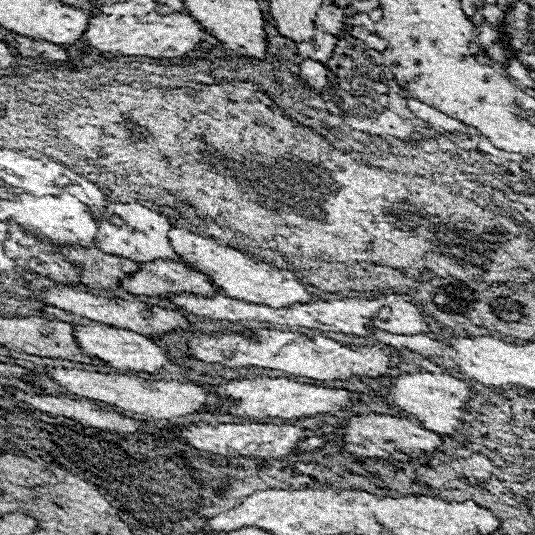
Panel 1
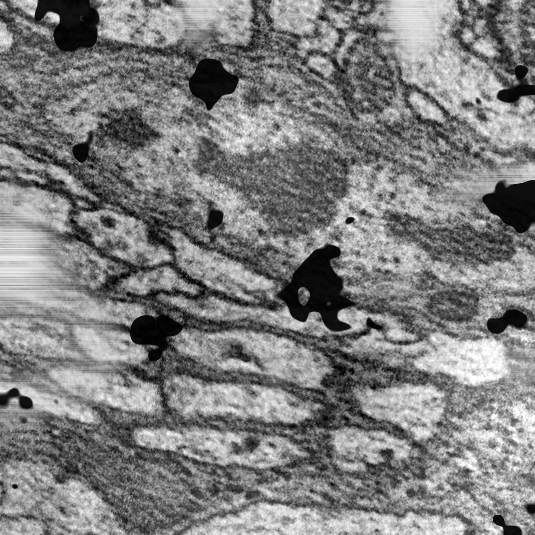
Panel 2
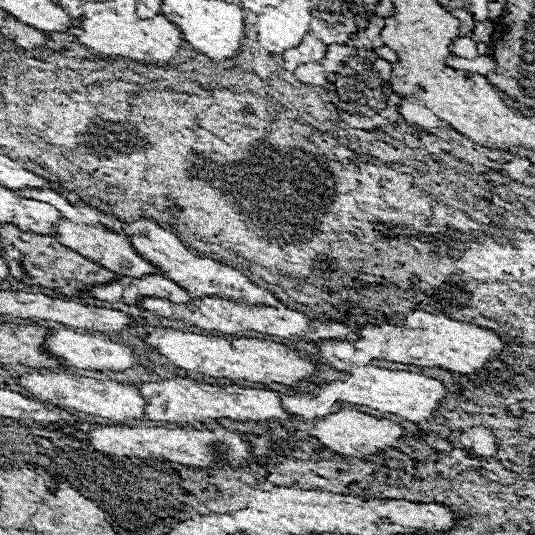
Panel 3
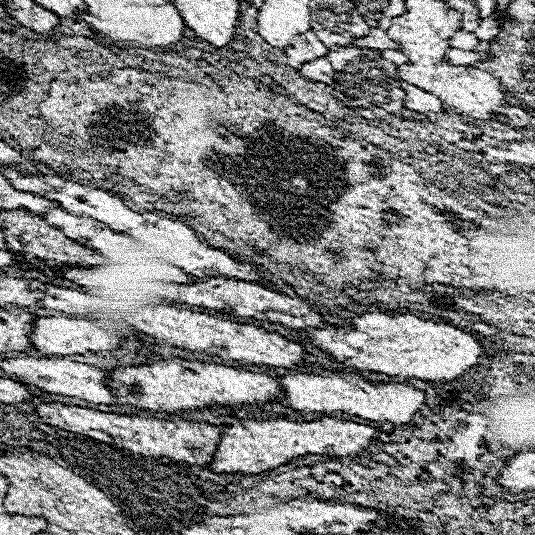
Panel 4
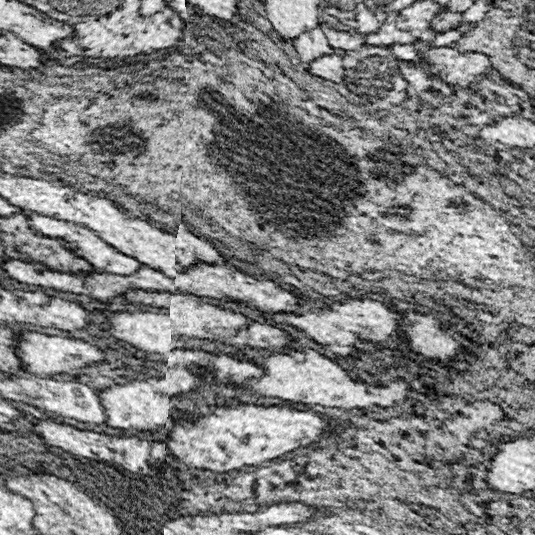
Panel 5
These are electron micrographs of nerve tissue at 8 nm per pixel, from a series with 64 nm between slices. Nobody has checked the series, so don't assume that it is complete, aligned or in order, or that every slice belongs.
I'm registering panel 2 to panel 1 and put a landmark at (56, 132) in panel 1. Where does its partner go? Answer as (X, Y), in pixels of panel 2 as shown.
(60, 129)

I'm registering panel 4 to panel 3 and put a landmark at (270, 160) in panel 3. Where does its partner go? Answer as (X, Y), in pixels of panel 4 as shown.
(280, 153)

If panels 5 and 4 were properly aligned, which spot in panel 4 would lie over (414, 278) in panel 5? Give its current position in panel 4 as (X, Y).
(408, 288)

